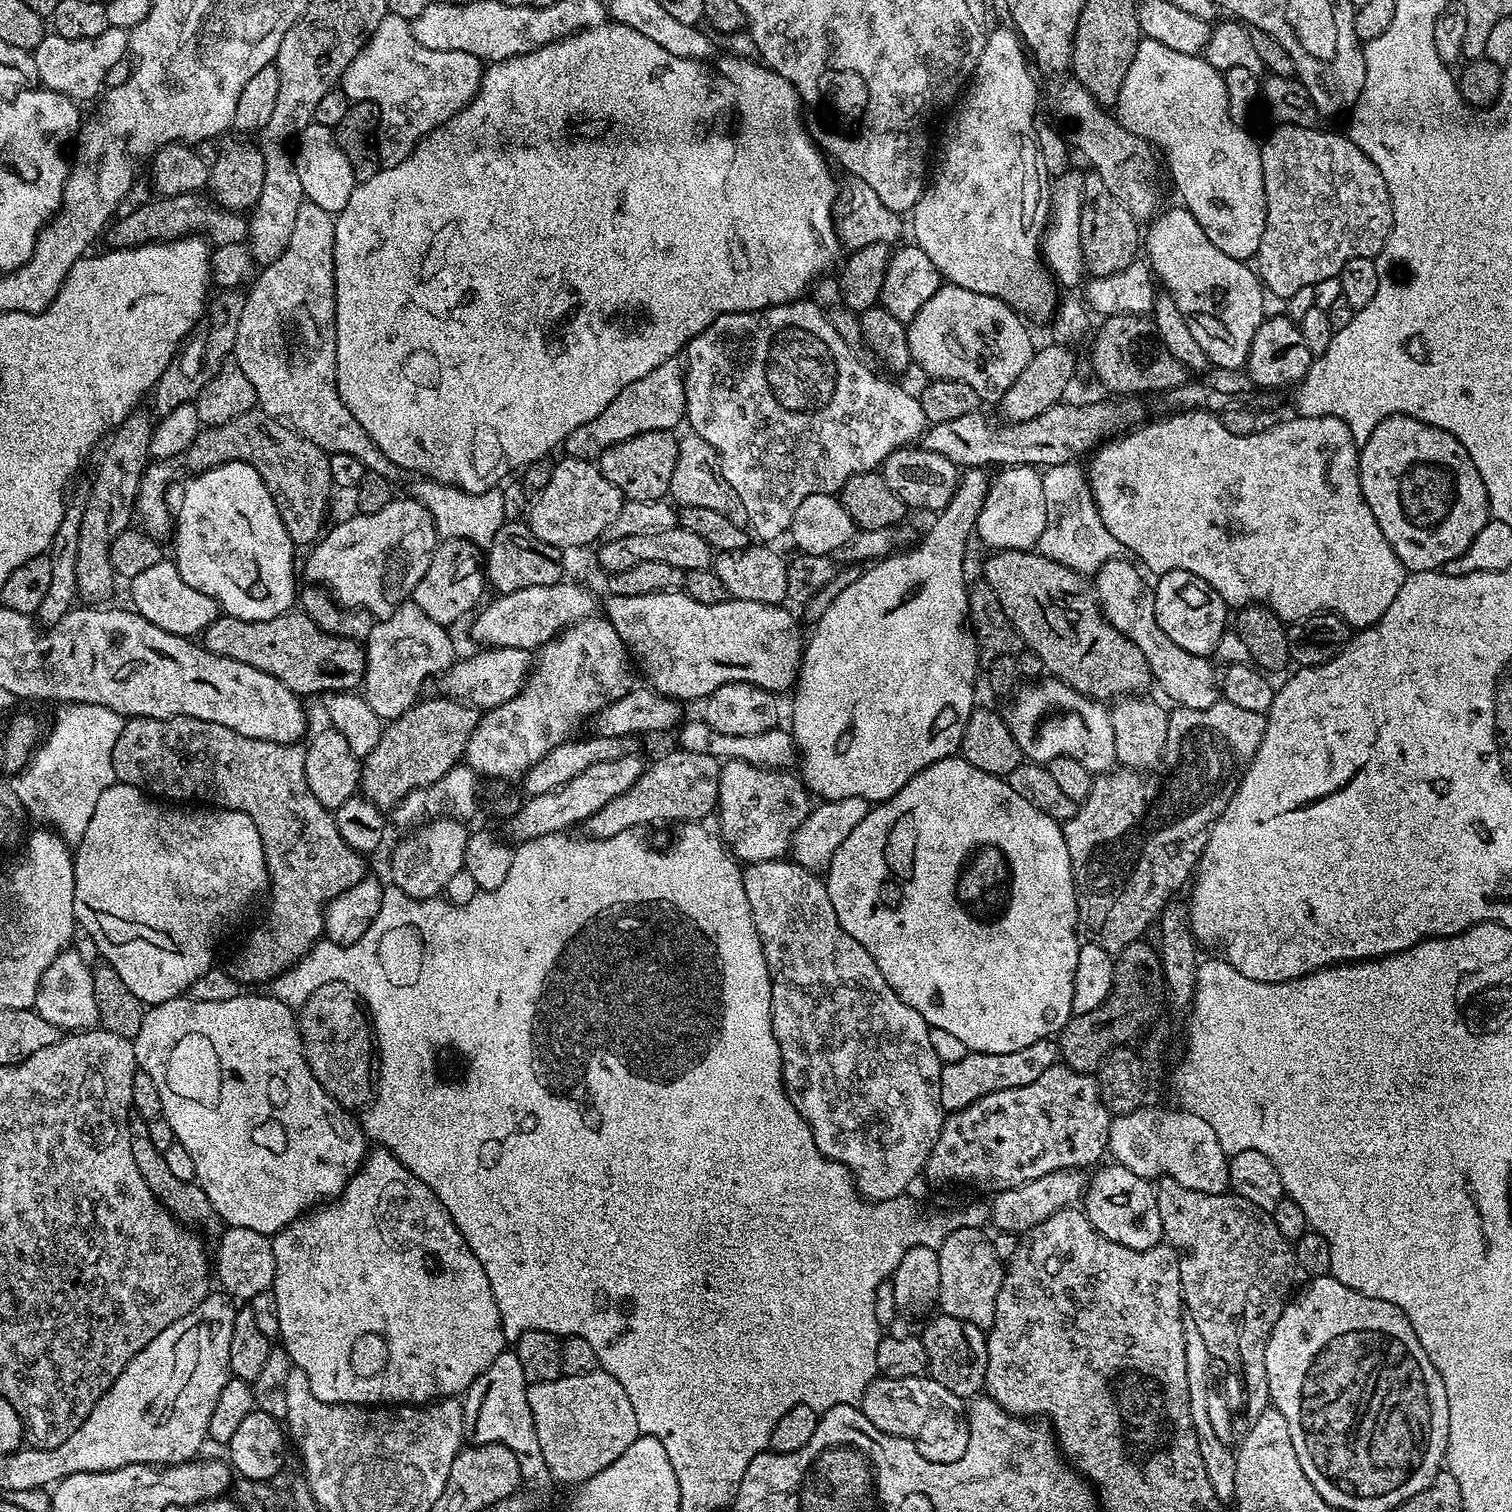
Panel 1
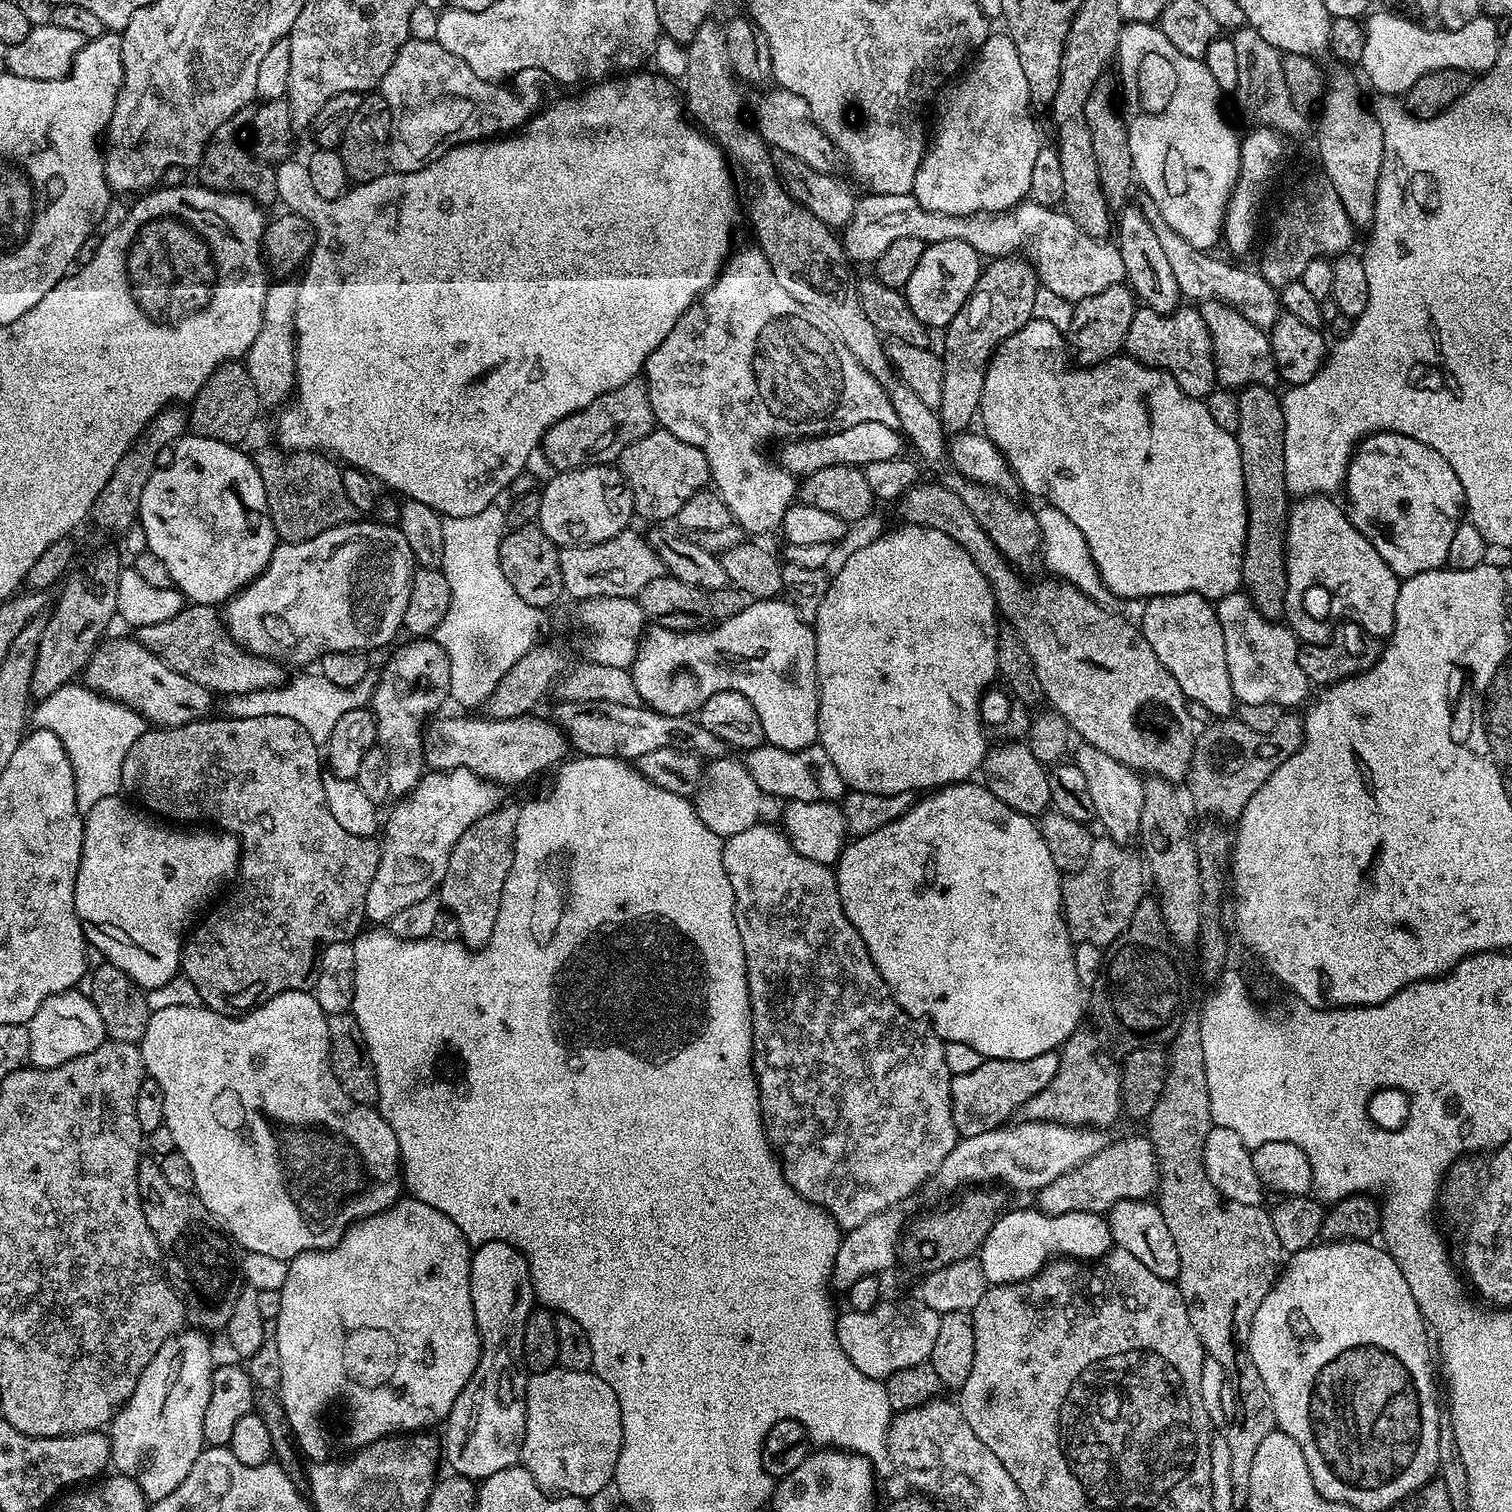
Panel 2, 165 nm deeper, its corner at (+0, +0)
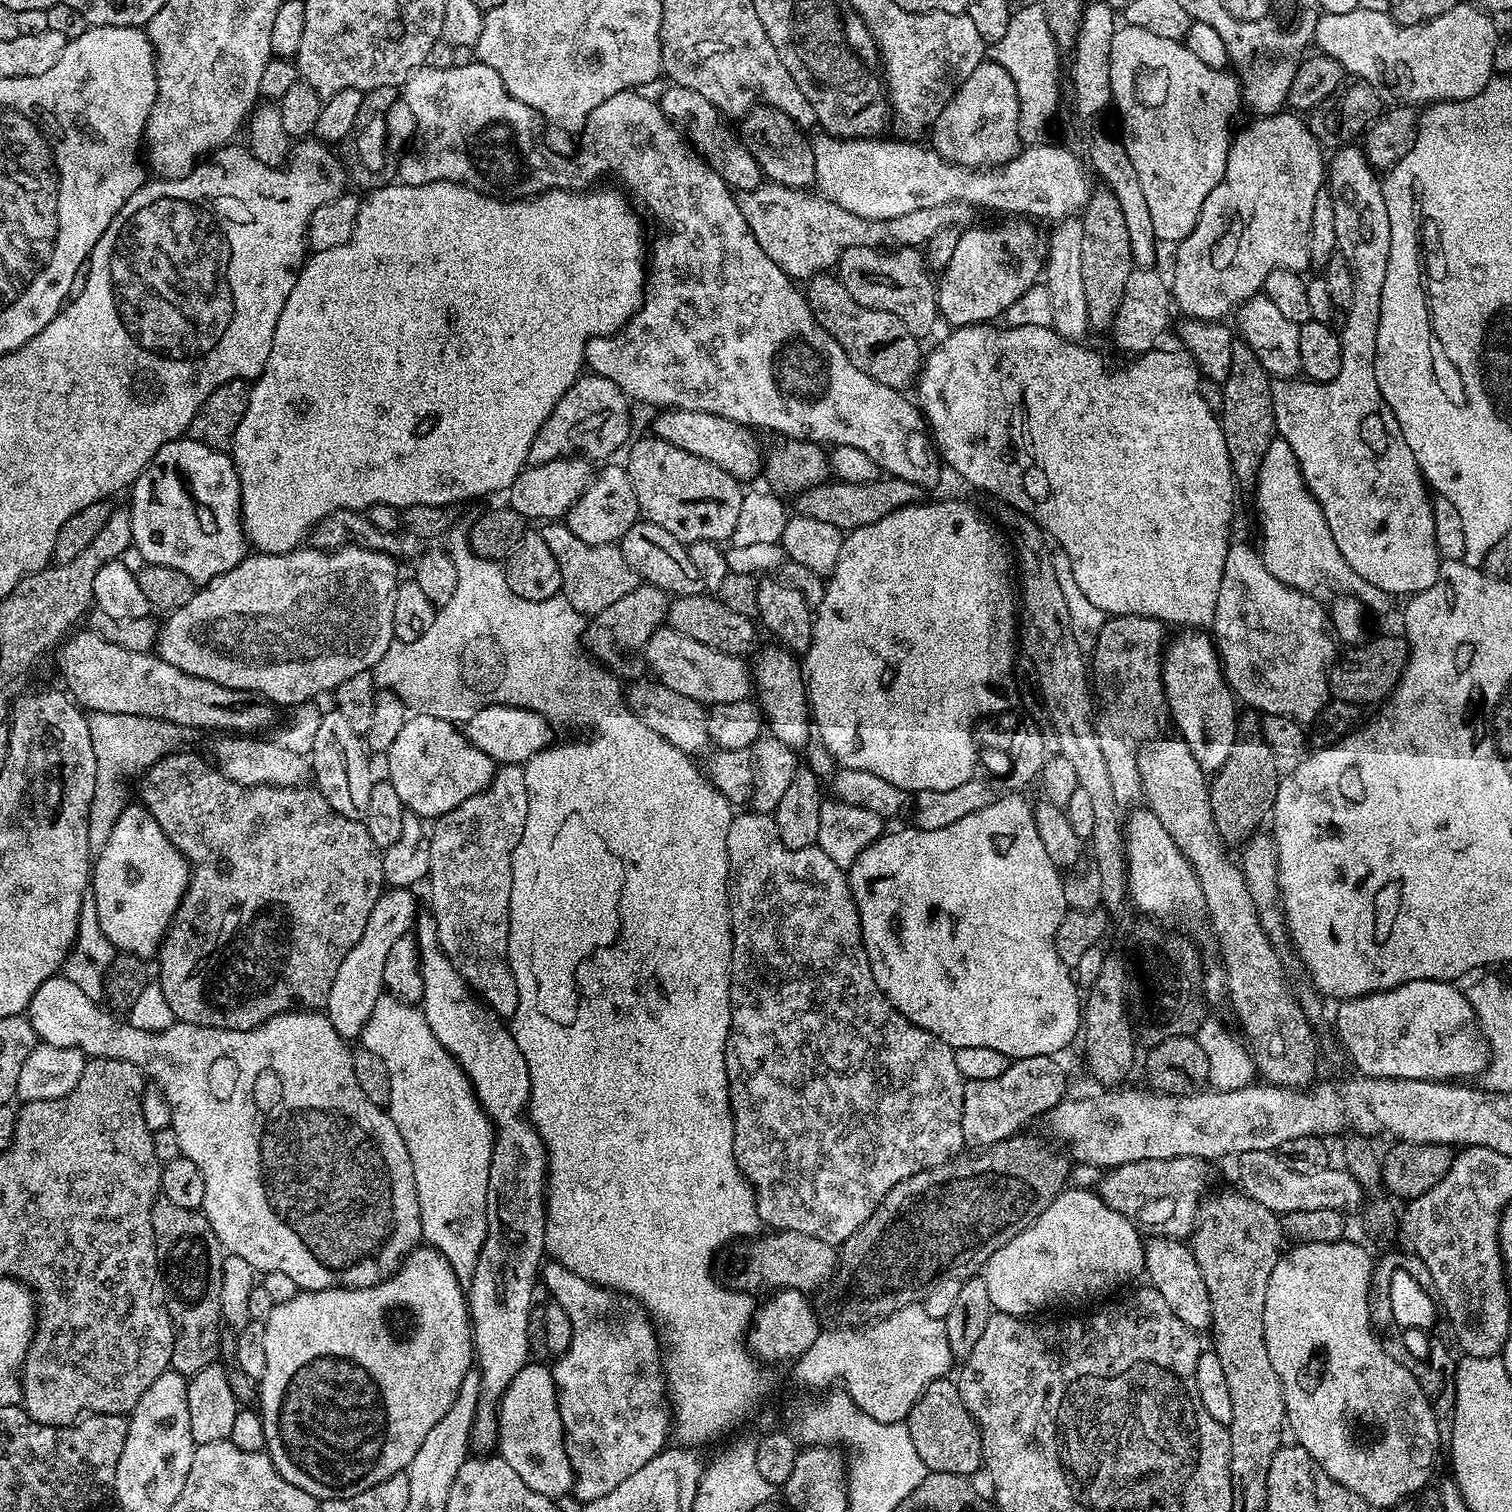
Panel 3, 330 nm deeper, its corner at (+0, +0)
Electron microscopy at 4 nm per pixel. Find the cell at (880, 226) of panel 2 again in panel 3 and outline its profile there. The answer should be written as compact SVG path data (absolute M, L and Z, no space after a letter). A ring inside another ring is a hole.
M762 182L754 190L739 197L740 209L762 250L776 265L797 282L807 282L817 274L835 269L840 256L847 248L854 246L899 246L914 248L927 244L934 234L942 230L973 223L973 205L962 200L942 202L942 206L926 206L922 210L913 210L902 214L902 218L889 220L867 220L842 210L834 202L822 195L813 194L802 188L787 188L781 184Z

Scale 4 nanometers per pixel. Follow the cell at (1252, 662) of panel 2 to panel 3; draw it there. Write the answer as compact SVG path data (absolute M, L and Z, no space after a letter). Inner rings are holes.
M1229 543L1210 632L1216 651L1220 653L1224 676L1241 705L1261 714L1282 714L1286 718L1295 718L1305 726L1311 725L1324 711L1330 699L1328 673L1337 659L1338 644L1330 631L1325 605L1323 608L1316 600L1319 599L1315 595L1298 592L1278 582L1278 578L1266 570L1264 557L1253 545L1251 548L1248 544Z

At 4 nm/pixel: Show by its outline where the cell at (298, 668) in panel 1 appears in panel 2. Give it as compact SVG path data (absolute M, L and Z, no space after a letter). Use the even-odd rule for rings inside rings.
M187 605L167 622L138 628L136 639L172 669L217 695L244 696L254 690L280 687L286 680L285 667L279 661L245 652L228 635L227 628L213 605Z

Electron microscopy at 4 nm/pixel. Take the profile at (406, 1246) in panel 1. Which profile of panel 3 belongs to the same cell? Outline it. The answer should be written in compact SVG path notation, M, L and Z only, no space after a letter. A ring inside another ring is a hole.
M418 1246L393 1276L389 1276L380 1284L373 1284L371 1288L327 1288L317 1292L300 1290L289 1301L277 1303L274 1310L270 1310L270 1318L263 1321L263 1325L266 1374L262 1374L258 1381L258 1411L262 1418L262 1426L266 1430L264 1447L278 1474L282 1474L282 1478L286 1478L290 1486L306 1490L306 1494L316 1497L321 1502L345 1500L354 1494L362 1494L362 1490L370 1490L386 1482L394 1474L407 1470L410 1462L414 1462L414 1454L418 1454L418 1446L422 1446L426 1434L430 1434L433 1426L446 1415L446 1410L454 1406L454 1398L458 1398L462 1378L466 1378L466 1374L474 1368L472 1322L468 1314L465 1285L441 1252L429 1246ZM403 1308L412 1315L412 1329L404 1333L395 1332L396 1324L392 1321L392 1315Z

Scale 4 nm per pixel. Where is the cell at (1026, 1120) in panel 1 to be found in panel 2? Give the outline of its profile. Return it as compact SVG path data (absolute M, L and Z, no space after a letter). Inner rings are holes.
M1081 1026L1062 1045L1059 1049L1060 1065L1058 1074L1054 1074L1054 1082L1050 1082L1042 1094L1034 1094L1034 1098L1024 1104L1022 1112L1027 1119L1069 1124L1072 1128L1087 1126L1104 1130L1107 1124L1114 1123L1122 1116L1120 1064L1104 1049L1105 1041L1093 1032L1087 1026Z

